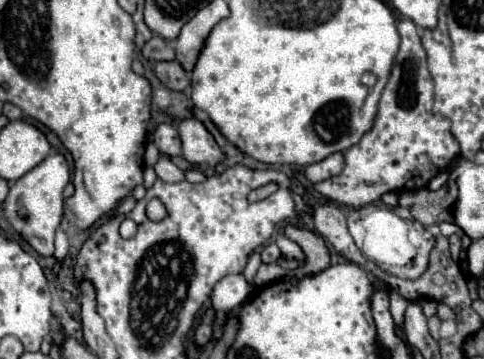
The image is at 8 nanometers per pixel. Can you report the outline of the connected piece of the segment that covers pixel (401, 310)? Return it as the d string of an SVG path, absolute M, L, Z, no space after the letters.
M391 294L391 316L393 316L393 322L397 326L403 326L403 318L405 318L405 308L407 308L407 300L401 296L401 294Z

